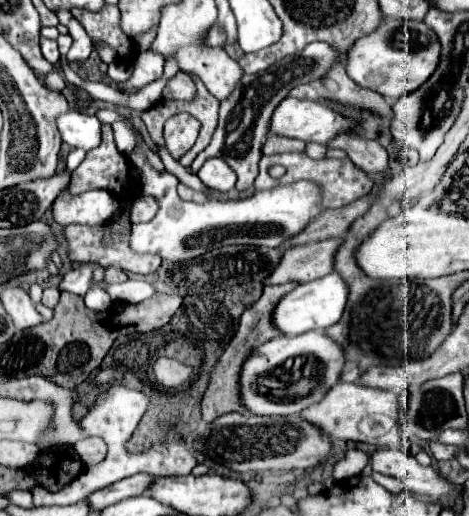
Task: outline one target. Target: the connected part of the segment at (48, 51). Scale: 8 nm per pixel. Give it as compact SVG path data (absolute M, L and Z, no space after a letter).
M42 37L42 39L40 39L40 47L42 47L42 55L44 55L52 65L58 63L60 53L58 53L58 45L56 45L56 41L50 41L50 39Z

